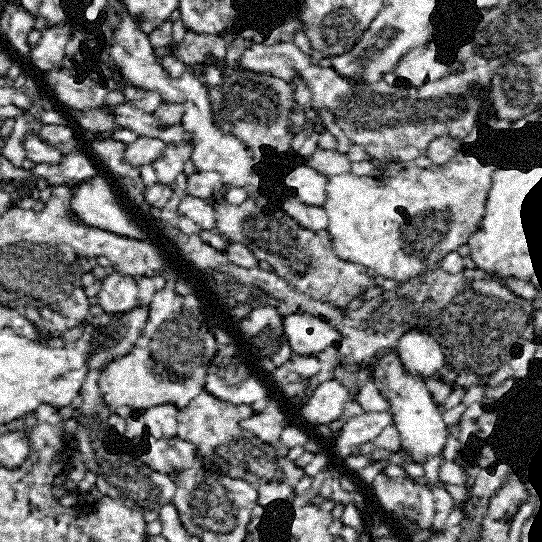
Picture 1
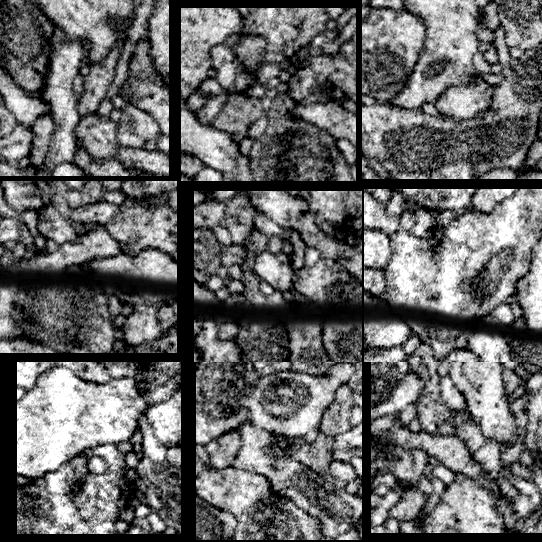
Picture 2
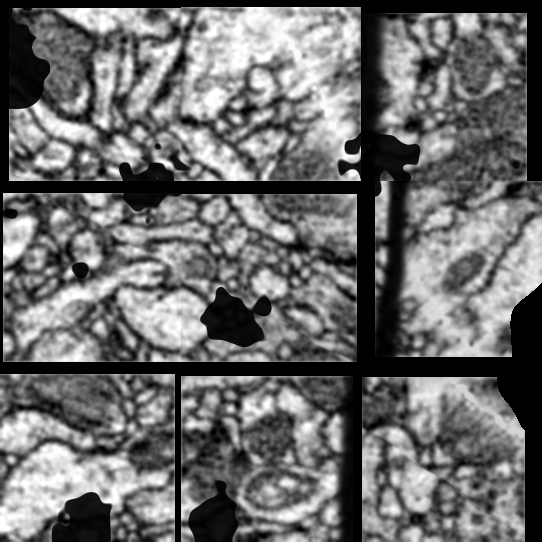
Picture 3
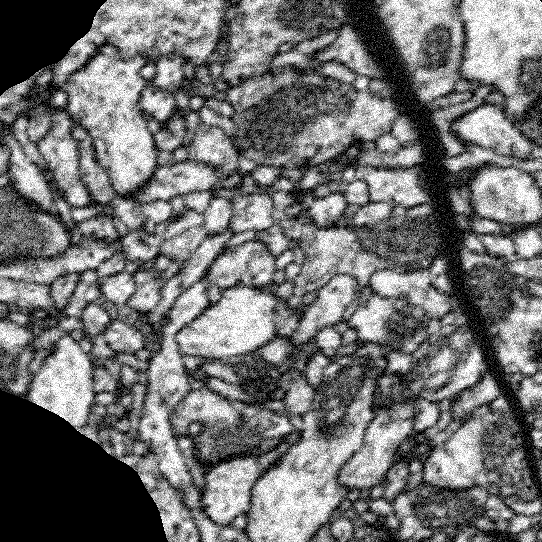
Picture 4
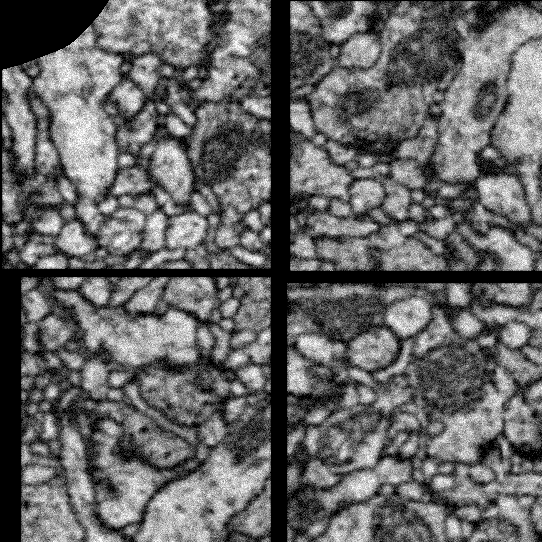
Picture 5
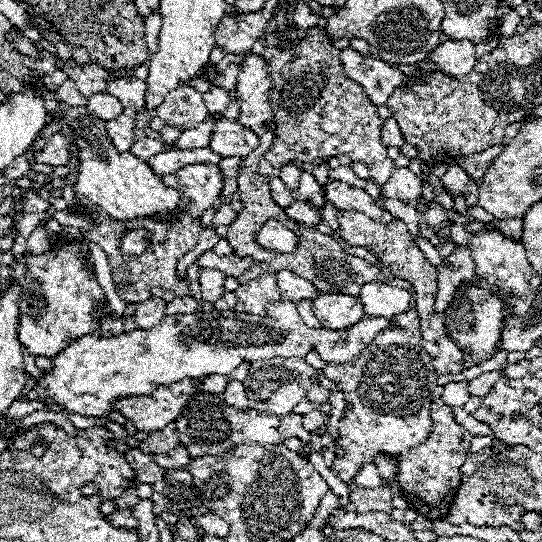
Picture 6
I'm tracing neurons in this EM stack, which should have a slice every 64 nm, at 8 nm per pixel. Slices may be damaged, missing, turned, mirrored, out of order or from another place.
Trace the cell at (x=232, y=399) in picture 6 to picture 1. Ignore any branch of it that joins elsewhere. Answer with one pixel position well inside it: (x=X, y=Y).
(x=161, y=422)

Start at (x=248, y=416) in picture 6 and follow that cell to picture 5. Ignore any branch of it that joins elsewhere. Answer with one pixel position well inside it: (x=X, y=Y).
(x=310, y=512)

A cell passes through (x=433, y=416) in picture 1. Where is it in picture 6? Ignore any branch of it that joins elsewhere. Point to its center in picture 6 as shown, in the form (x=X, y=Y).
(x=474, y=321)

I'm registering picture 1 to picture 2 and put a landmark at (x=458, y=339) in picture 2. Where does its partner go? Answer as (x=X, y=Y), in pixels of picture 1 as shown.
(x=388, y=333)

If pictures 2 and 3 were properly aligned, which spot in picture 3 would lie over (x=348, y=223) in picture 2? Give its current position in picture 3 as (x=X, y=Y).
(x=340, y=247)

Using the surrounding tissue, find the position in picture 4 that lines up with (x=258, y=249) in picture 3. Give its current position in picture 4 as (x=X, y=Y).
(x=290, y=197)

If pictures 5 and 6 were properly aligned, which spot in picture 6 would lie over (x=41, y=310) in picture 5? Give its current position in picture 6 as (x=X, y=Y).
(x=59, y=126)

